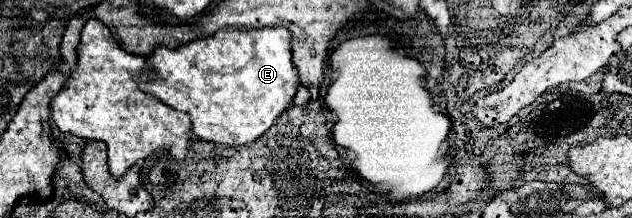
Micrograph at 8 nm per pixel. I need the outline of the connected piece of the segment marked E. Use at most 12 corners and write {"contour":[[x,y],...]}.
{"contour":[[224,28],[138,86],[200,140],[254,142],[298,88],[290,32]]}

